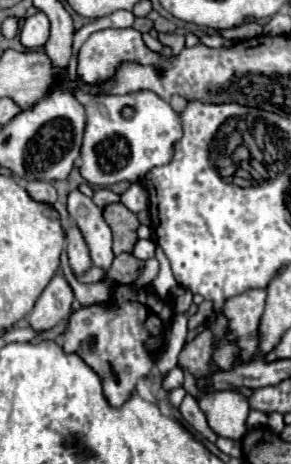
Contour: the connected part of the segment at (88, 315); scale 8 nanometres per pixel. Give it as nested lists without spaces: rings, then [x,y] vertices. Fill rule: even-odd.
[[[128,285],[116,287],[116,299],[110,305],[88,305],[70,315],[68,329],[64,331],[64,351],[78,353],[96,373],[104,379],[104,395],[112,407],[120,407],[136,387],[136,381],[146,377],[152,369],[152,353],[146,347],[150,335],[164,331],[164,325],[170,325],[172,307],[148,293],[148,289],[134,291]],[[110,371],[116,371],[118,381],[110,377]]]

